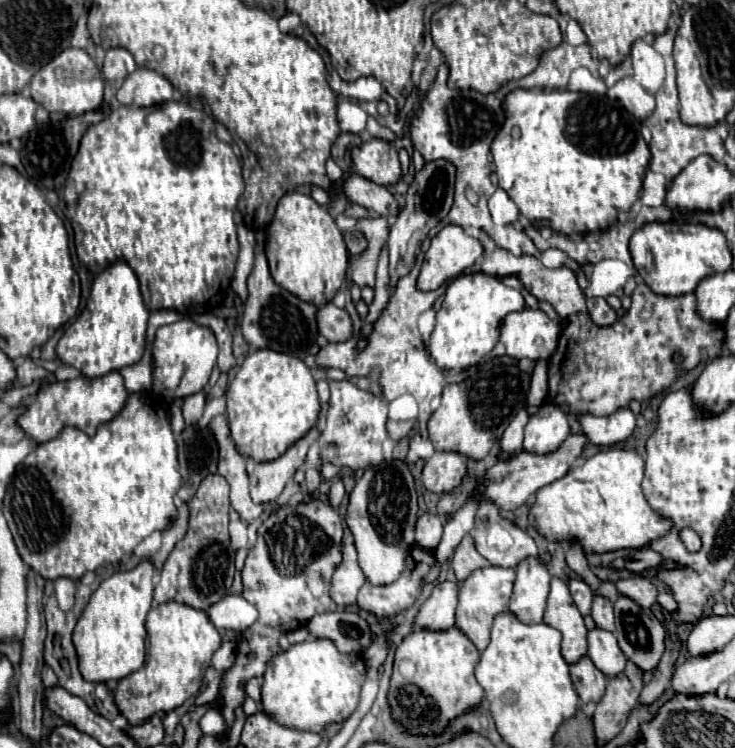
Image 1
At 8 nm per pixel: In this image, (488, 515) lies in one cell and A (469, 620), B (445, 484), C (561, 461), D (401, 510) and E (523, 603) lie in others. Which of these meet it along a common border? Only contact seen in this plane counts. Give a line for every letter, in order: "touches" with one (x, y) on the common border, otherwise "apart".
A: touches (502, 566)
B: apart
C: touches (495, 503)
D: apart
E: touches (525, 558)

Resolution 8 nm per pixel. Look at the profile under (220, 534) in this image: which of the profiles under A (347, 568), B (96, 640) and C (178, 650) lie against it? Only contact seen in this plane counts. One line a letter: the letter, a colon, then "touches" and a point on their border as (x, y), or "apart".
A: apart
B: touches (153, 591)
C: touches (182, 604)

